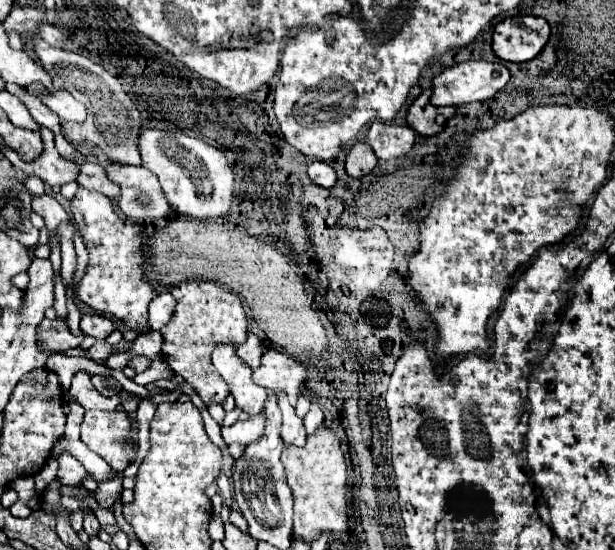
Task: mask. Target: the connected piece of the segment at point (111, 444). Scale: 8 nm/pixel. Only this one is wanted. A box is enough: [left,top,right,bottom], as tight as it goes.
[82,411,134,473]

